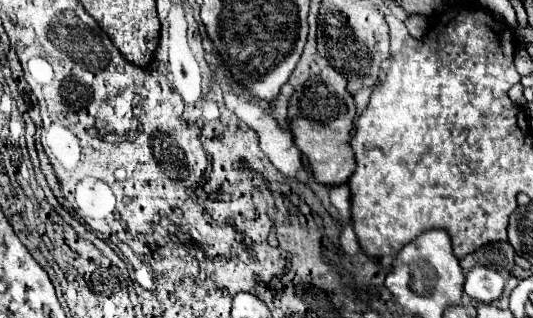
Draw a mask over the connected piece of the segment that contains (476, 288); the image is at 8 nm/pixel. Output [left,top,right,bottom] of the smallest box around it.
[464,266,506,302]

